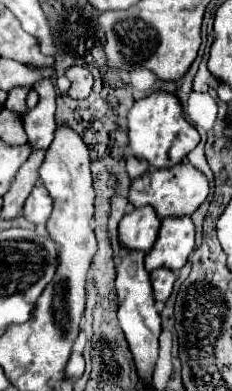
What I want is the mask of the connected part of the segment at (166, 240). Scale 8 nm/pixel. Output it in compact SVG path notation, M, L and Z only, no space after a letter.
M188 215L162 219L162 227L152 251L146 253L146 269L168 267L178 271L188 261L190 251L194 249L194 223Z

